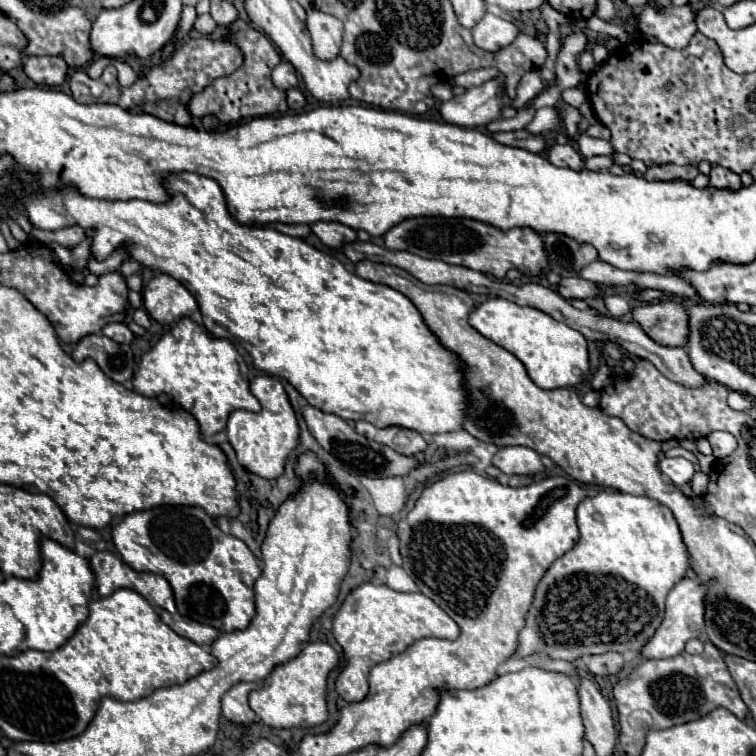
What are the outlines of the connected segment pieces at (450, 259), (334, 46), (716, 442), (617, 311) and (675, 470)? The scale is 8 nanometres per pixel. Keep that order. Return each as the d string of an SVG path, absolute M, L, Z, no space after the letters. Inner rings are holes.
M407 218L385 234L385 246L389 250L405 250L421 258L433 258L447 264L465 266L481 274L489 274L497 280L503 280L511 268L519 270L527 278L533 278L551 264L545 254L543 234L539 234L537 230L499 230L491 224L469 218Z
M315 8L307 10L307 30L313 42L313 54L319 60L333 60L339 56L341 38L343 38L343 24L325 12Z
M713 432L707 436L711 448L713 448L713 456L715 458L725 458L729 454L733 454L733 450L737 448L737 440L733 434L729 432Z
M605 296L605 306L613 318L623 318L627 314L627 302L621 296Z
M663 456L659 460L659 468L677 486L685 486L687 482L691 482L691 478L695 474L693 464L685 458L667 458L667 456Z

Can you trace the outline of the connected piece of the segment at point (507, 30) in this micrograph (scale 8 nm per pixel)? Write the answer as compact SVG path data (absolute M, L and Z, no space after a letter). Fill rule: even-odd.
M485 14L471 32L473 32L475 46L485 52L497 52L509 46L515 40L515 36L519 34L513 22L503 20L495 14Z

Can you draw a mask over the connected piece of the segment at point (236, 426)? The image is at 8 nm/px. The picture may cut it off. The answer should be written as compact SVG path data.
M257 376L251 380L251 394L259 400L261 412L235 410L227 422L229 444L233 446L239 464L261 476L261 478L279 478L285 470L285 462L289 454L299 446L299 424L295 410L287 398L283 384L273 376Z

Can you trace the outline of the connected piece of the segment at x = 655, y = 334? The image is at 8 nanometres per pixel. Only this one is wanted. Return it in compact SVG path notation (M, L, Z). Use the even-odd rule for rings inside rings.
M659 300L655 304L641 304L633 308L631 314L645 334L657 344L685 346L685 338L689 338L689 316L681 304L673 300Z

